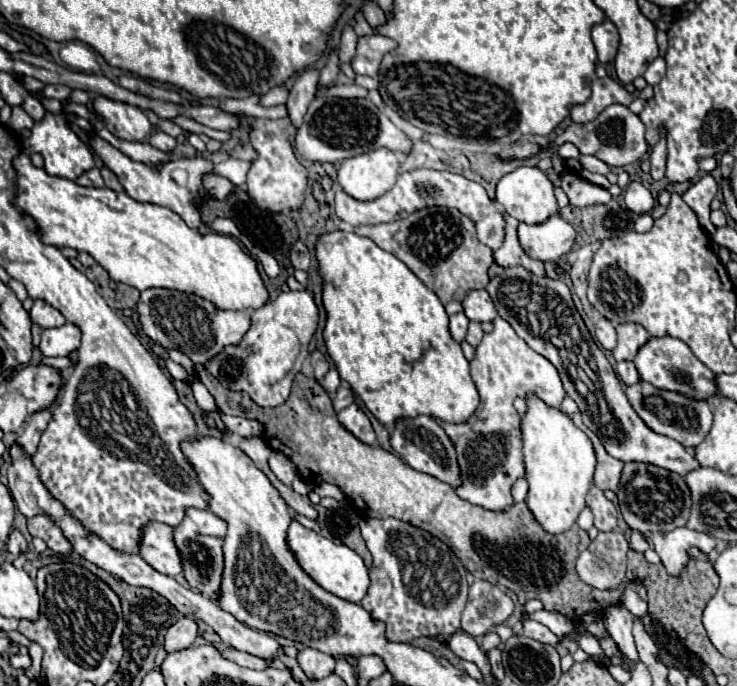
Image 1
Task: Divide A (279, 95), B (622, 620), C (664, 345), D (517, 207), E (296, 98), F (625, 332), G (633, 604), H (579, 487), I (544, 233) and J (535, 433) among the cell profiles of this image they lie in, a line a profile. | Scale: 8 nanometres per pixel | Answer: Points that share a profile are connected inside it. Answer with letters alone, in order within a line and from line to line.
A
B
C
D
E
F
G
H J
I

